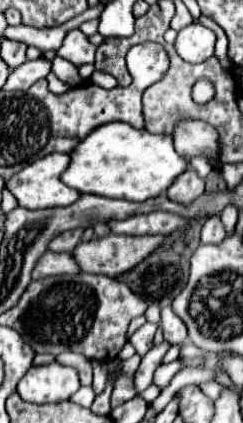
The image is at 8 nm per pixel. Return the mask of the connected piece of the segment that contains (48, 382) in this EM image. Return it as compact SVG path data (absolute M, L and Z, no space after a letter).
M53 362L47 366L31 366L29 372L19 380L17 392L25 402L45 404L69 400L79 386L81 382L75 368Z

